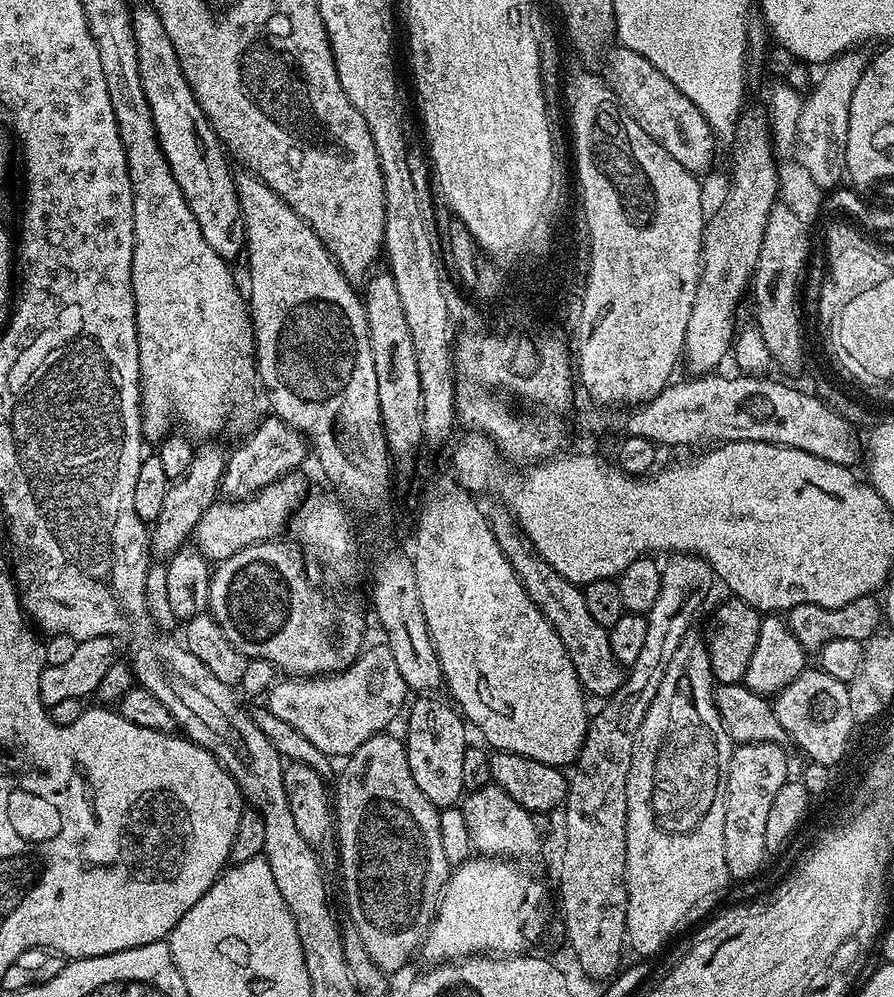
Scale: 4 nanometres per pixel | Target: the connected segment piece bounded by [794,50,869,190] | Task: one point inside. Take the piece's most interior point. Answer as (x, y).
(822, 133)

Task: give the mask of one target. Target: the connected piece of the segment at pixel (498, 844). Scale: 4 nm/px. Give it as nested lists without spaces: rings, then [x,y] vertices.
[[[494,783],[482,790],[468,792],[462,800],[466,830],[470,830],[473,849],[484,858],[520,858],[536,856],[540,852],[540,832],[536,829],[537,817],[527,812],[510,794]]]

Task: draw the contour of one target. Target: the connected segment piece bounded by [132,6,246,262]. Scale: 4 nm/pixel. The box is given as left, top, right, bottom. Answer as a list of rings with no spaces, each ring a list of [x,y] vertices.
[[[150,6],[133,7],[132,29],[134,46],[138,50],[138,74],[142,78],[142,90],[146,90],[146,102],[154,118],[156,139],[162,146],[162,154],[166,154],[166,162],[170,162],[174,182],[178,182],[194,219],[198,221],[202,238],[210,242],[223,260],[235,261],[235,256],[245,251],[246,241],[242,210],[238,206],[236,178],[233,169],[228,169],[226,149],[208,123],[202,106],[198,106],[182,74],[174,42],[170,42],[170,34],[166,34],[162,18],[158,18]]]

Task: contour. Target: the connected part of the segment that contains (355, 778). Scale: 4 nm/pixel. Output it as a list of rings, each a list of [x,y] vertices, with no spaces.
[[[377,734],[370,737],[366,742],[358,746],[356,752],[347,757],[344,769],[340,768],[338,779],[334,784],[334,823],[338,837],[338,872],[344,875],[344,900],[348,903],[347,919],[354,925],[366,946],[370,958],[385,974],[400,972],[412,960],[412,955],[421,951],[424,937],[428,935],[428,928],[432,919],[436,916],[436,910],[440,903],[440,894],[448,882],[450,866],[446,862],[446,854],[442,851],[442,830],[440,829],[440,814],[438,809],[431,804],[418,790],[418,782],[414,782],[414,774],[410,774],[410,762],[408,761],[408,750],[403,739],[389,734]]]

